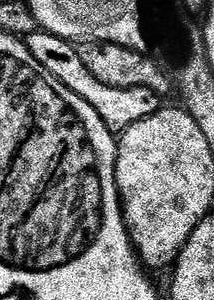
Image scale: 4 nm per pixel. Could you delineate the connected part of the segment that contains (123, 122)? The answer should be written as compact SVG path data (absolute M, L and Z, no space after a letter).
M42 29L29 35L25 42L29 53L33 53L33 57L37 57L37 61L41 61L41 65L45 65L45 69L49 69L49 73L53 73L53 77L57 77L57 81L61 81L61 85L65 85L73 93L77 93L77 97L81 97L81 101L89 101L89 105L93 105L93 109L97 109L101 121L105 121L105 125L113 133L128 131L133 125L137 125L137 121L145 121L145 117L157 113L161 109L161 97L152 89L143 87L113 88L105 85L104 82L97 81L92 73L85 69L85 64L78 56L74 42L51 35Z

